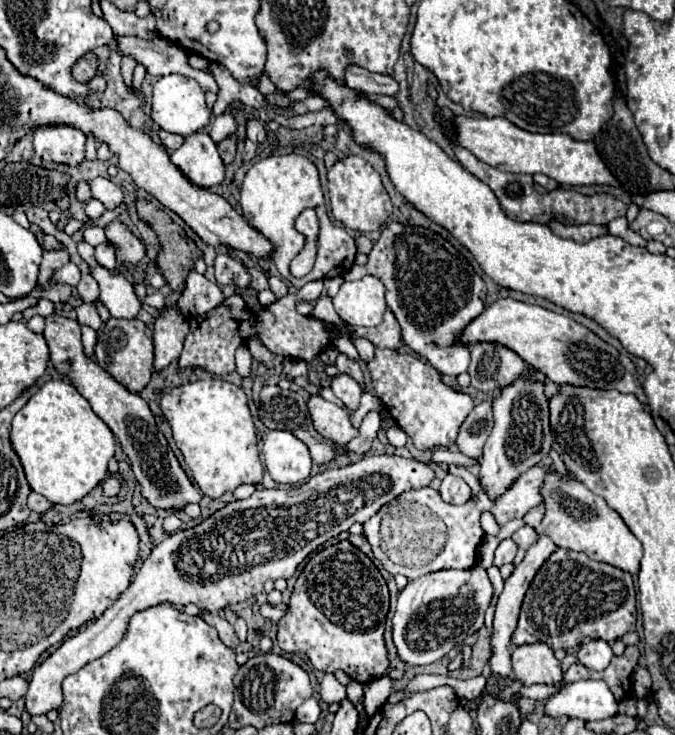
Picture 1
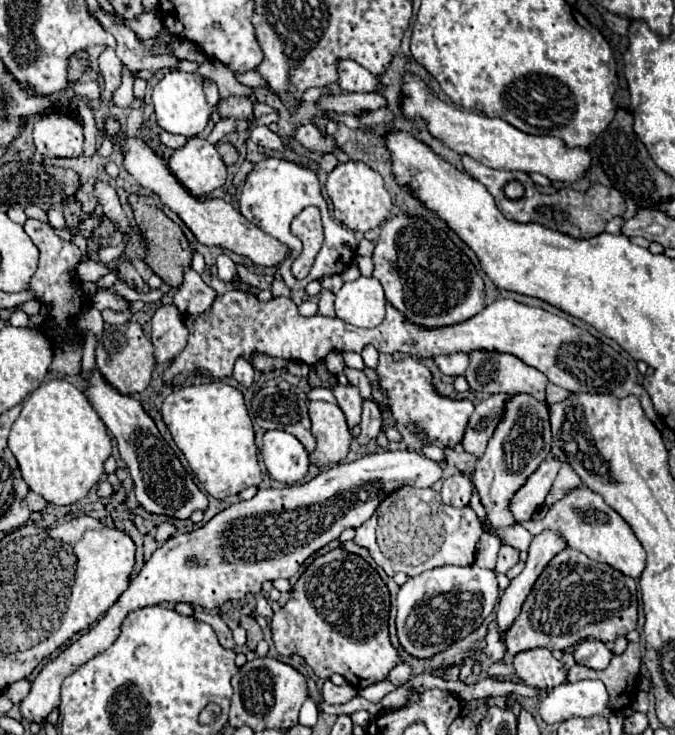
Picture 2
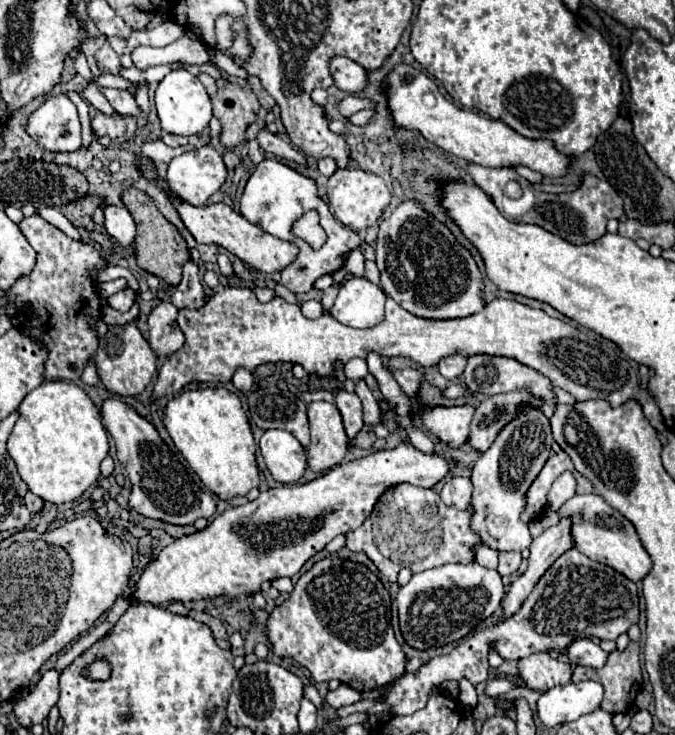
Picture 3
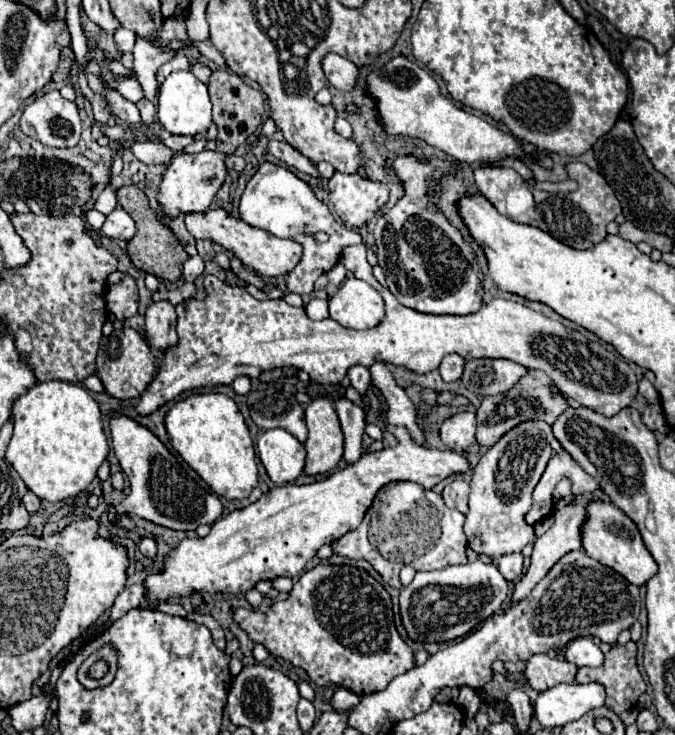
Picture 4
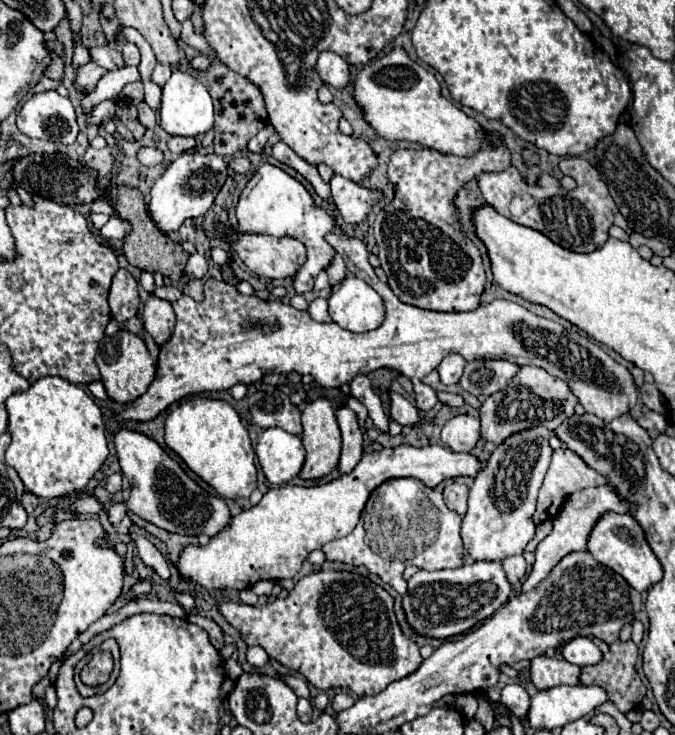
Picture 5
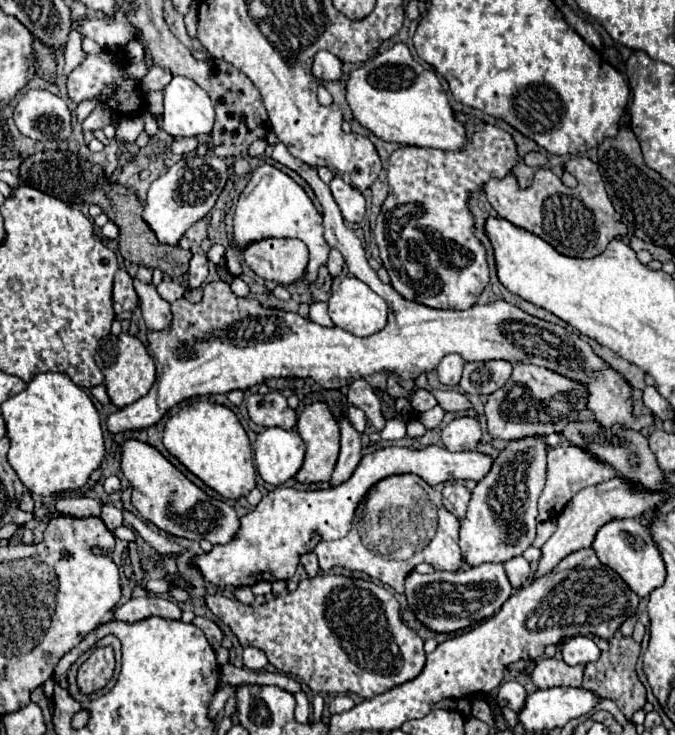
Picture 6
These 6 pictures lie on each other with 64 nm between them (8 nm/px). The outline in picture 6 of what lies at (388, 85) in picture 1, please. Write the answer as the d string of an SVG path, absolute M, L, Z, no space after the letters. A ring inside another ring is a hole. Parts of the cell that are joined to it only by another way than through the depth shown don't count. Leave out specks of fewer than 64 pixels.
M318 52L314 56L314 64L312 64L312 72L314 76L324 82L324 80L330 80L330 82L338 82L342 78L342 60L336 58L334 54L330 52Z

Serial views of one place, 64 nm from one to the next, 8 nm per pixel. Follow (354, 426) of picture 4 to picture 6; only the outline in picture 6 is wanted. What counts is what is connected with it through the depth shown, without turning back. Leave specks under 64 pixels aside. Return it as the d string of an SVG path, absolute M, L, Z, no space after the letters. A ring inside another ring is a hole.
M342 418L338 426L340 426L342 442L340 442L340 456L338 456L336 468L332 472L332 484L334 486L348 480L362 458L362 440L360 440L360 434L350 424L350 420Z

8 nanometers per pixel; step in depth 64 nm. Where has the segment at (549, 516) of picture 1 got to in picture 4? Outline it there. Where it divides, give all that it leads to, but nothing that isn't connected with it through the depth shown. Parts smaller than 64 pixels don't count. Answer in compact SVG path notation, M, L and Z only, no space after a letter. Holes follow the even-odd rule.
M594 500L592 504L588 504L586 508L588 516L584 520L584 524L580 526L582 530L582 550L598 560L604 566L610 566L612 570L616 570L618 574L622 574L628 582L636 584L636 586L644 586L658 570L654 558L650 556L650 552L646 550L642 536L636 528L636 524L616 506L612 506L612 502L608 500Z

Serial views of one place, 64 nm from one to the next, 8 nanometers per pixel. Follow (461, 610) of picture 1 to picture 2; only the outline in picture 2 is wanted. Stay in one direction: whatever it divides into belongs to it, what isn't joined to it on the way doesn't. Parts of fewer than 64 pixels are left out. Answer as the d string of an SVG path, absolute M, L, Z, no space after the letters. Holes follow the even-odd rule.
M442 566L410 578L398 592L396 632L406 654L418 660L448 650L454 642L474 632L494 610L500 598L500 588L492 570L472 566Z

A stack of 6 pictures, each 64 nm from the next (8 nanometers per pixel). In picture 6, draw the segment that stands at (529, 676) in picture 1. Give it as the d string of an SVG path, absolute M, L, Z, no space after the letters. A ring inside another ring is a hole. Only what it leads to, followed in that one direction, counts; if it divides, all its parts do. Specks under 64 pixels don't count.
M542 658L536 662L530 678L536 684L536 688L582 686L582 674L582 666L568 666L560 658Z

